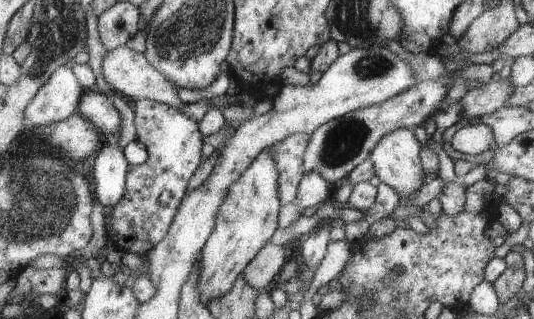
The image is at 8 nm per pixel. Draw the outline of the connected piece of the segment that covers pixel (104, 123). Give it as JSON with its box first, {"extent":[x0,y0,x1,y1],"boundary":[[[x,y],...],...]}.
{"extent":[77,89,122,135],"boundary":[[[95,89],[88,90],[82,95],[77,112],[101,129],[104,135],[118,133],[122,127],[122,117],[118,109],[112,105],[112,99]]]}

